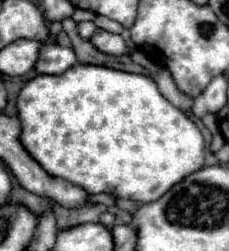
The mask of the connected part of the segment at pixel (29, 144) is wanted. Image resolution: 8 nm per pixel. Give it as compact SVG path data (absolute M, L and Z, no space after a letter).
M75 65L63 75L37 75L17 97L21 121L19 141L25 151L53 177L61 177L91 193L109 193L141 203L157 201L183 177L205 163L205 141L195 123L173 107L145 75L115 71L99 65Z

